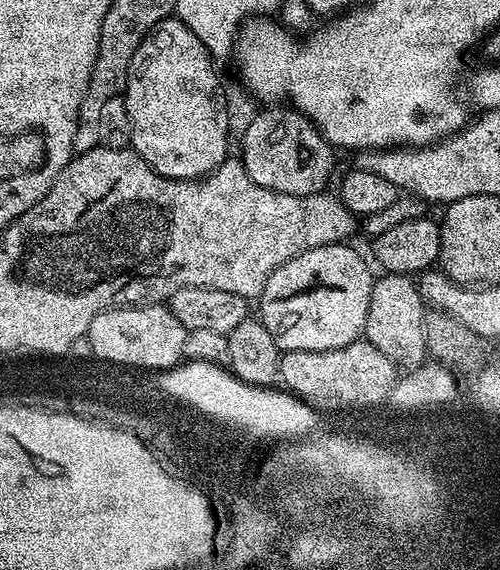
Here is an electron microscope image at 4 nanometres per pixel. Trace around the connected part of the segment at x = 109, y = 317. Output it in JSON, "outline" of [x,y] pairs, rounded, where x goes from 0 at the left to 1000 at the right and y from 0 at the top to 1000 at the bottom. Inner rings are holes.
{"outline":[[[294,533],[272,540],[218,540],[192,551],[172,589],[184,600],[188,625],[198,633],[254,647],[314,649],[348,646],[366,637],[374,581],[338,539]]]}

